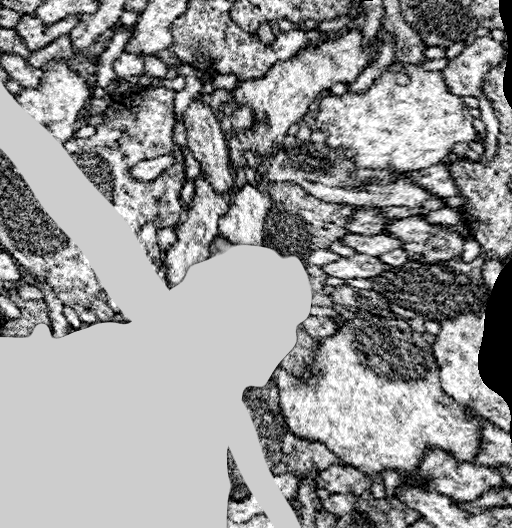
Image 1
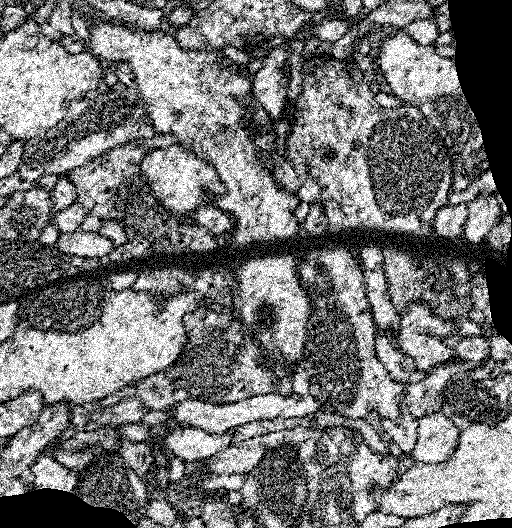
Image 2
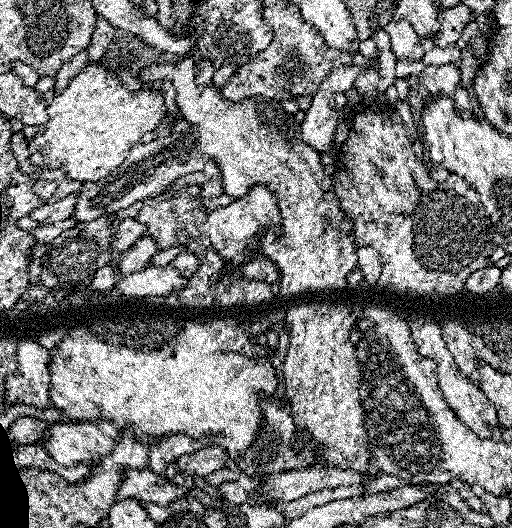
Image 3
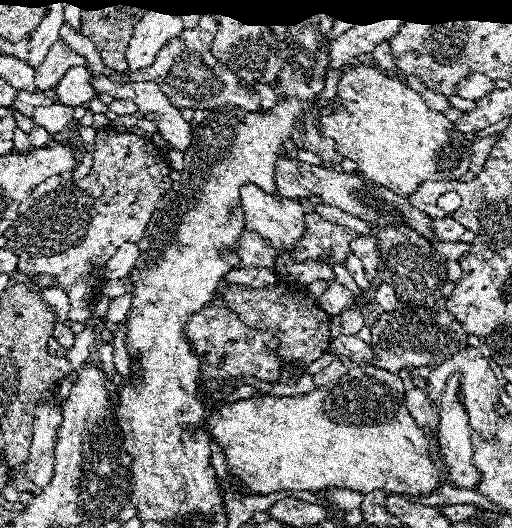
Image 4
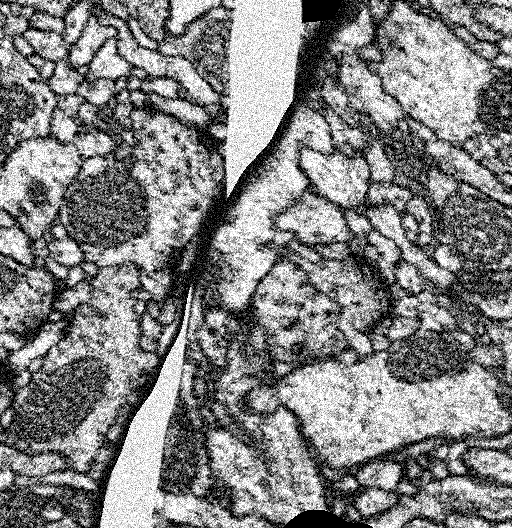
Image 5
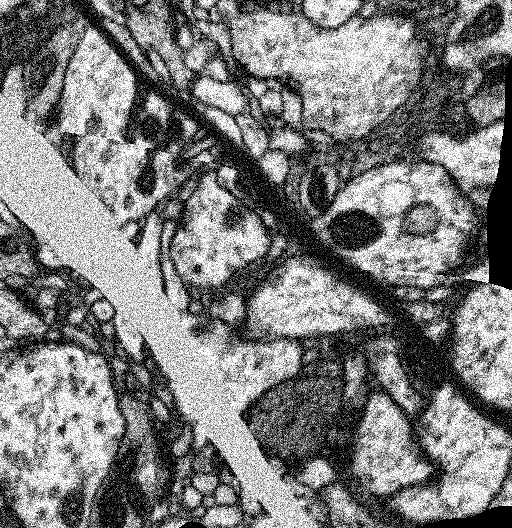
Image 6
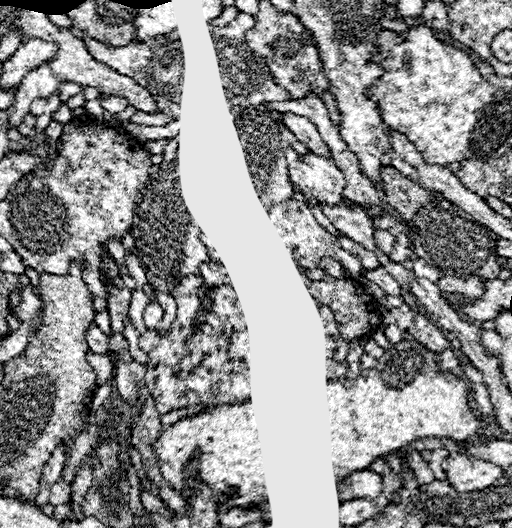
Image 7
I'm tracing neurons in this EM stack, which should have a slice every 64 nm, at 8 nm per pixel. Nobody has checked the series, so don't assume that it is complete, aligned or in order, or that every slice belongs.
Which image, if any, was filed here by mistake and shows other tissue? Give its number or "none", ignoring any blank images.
6

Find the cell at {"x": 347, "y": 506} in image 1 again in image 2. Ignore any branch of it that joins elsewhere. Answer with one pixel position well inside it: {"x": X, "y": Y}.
{"x": 136, "y": 432}

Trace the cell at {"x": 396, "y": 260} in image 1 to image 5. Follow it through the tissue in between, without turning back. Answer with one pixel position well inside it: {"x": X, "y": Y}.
{"x": 445, "y": 258}

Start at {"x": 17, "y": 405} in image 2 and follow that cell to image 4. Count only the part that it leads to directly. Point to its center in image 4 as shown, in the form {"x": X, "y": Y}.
{"x": 424, "y": 520}

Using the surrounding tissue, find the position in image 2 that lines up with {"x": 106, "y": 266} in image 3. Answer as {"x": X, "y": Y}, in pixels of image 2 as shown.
{"x": 52, "y": 224}

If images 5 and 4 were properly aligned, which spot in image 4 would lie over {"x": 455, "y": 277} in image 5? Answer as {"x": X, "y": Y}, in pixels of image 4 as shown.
{"x": 389, "y": 318}

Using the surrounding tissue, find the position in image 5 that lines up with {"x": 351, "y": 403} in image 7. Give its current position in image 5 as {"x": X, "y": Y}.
{"x": 357, "y": 391}

